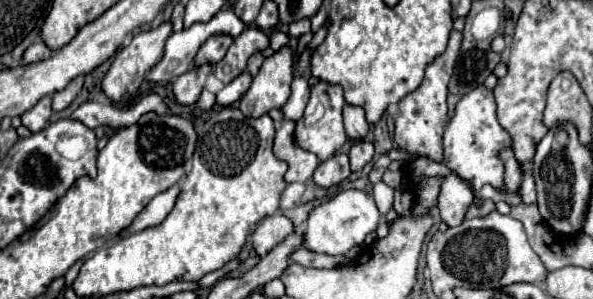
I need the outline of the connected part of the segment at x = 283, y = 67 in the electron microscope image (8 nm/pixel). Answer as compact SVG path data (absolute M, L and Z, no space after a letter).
M281 48L273 56L265 58L259 74L253 78L251 88L239 100L239 110L247 118L259 118L273 108L283 108L291 94L293 82L293 52Z

